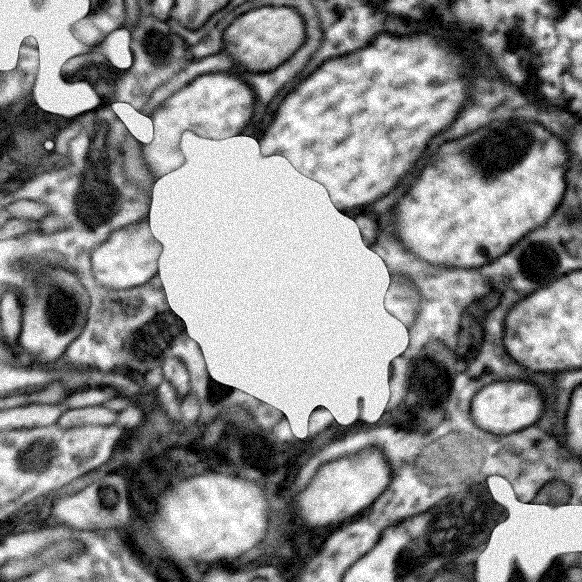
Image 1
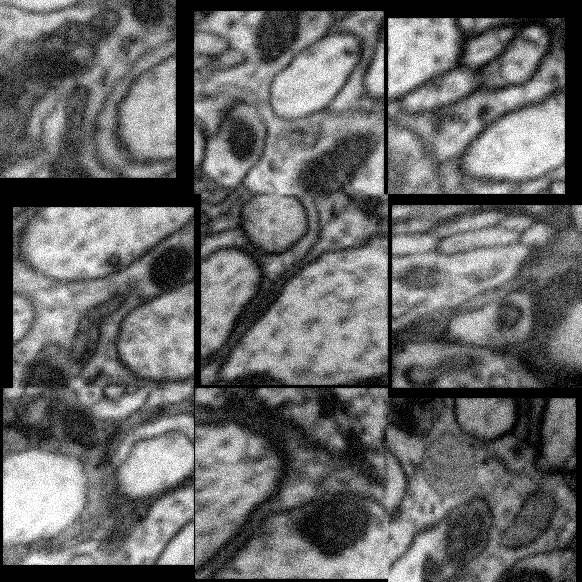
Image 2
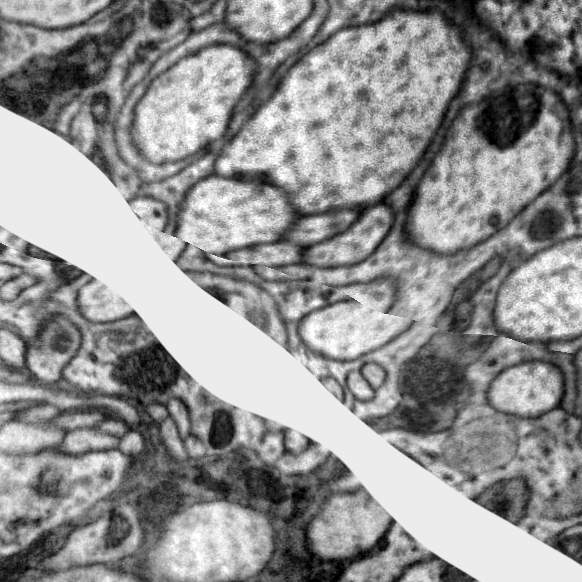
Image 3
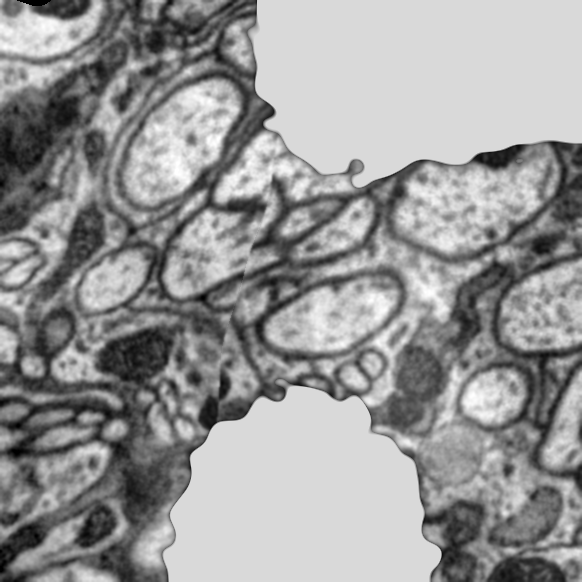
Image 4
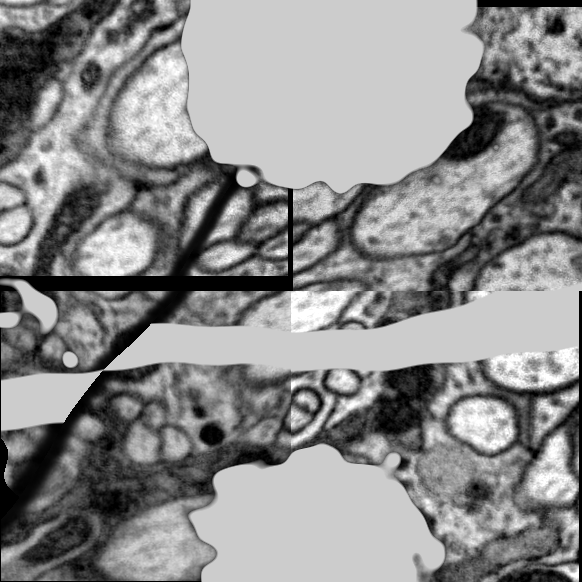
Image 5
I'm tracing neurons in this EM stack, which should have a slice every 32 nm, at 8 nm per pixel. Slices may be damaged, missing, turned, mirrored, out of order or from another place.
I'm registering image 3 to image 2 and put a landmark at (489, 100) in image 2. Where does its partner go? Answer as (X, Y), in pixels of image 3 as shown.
(316, 273)

